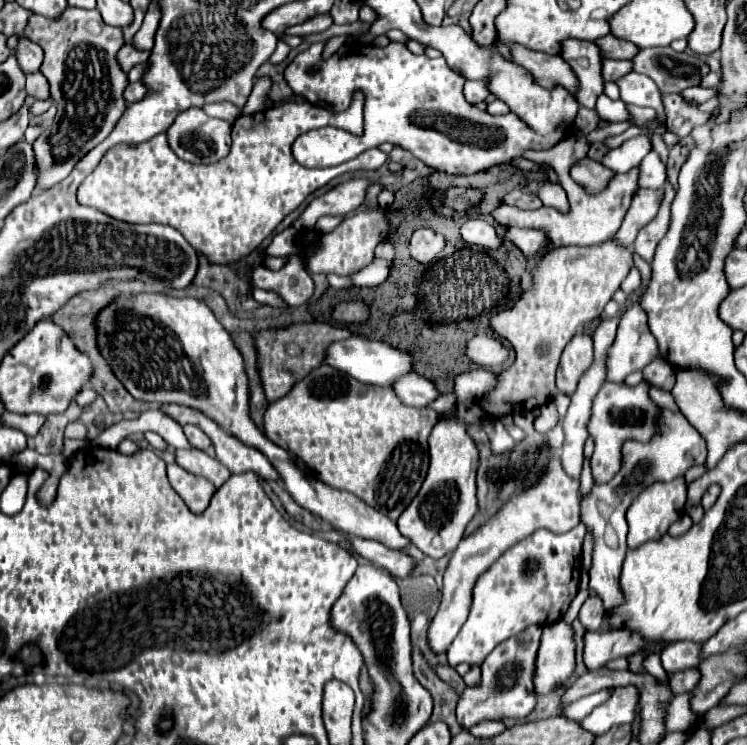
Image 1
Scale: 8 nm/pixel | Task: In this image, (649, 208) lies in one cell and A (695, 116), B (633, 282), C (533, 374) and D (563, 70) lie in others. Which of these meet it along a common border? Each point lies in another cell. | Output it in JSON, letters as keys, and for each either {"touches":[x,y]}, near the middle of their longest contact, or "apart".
{"A":"apart","B":"apart","C":{"touches":[622,243]},"D":"apart"}

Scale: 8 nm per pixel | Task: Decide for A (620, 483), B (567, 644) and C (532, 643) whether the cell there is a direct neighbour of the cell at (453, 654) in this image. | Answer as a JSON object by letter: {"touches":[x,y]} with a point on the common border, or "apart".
{"A":{"touches":[585,525]},"B":{"touches":[551,622]},"C":{"touches":[511,637]}}

